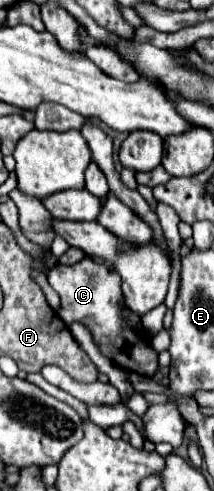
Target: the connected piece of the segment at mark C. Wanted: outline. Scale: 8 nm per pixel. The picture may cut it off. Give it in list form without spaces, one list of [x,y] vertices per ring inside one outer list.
[[[86,256],[84,260],[72,266],[56,264],[48,272],[48,282],[60,296],[62,306],[58,310],[58,316],[64,320],[66,326],[76,320],[84,322],[92,330],[100,352],[110,358],[116,366],[142,376],[154,376],[154,372],[158,370],[158,354],[150,348],[150,338],[146,338],[146,334],[138,334],[124,320],[118,306],[118,300],[122,298],[122,288],[120,276],[116,272],[110,272],[106,266],[100,266]]]

